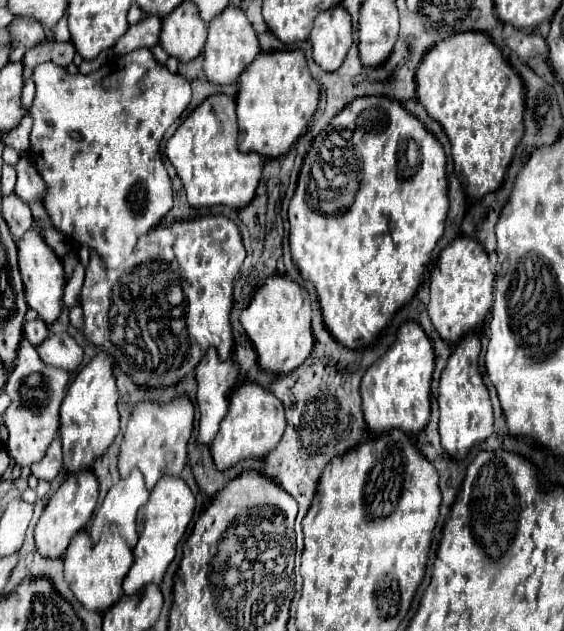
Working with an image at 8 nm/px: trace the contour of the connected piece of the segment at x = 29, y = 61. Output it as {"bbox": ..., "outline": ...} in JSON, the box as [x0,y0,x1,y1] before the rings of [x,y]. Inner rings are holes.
{"bbox":[22,43,76,69],"outline":[[[42,43],[34,49],[30,49],[24,59],[22,59],[22,65],[28,67],[28,69],[36,69],[40,63],[46,63],[46,61],[52,61],[56,65],[62,65],[62,67],[68,67],[72,63],[76,55],[76,49],[72,43]]]}

